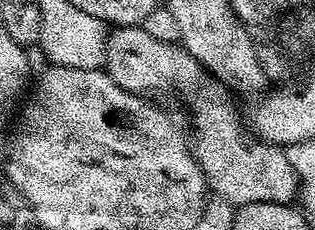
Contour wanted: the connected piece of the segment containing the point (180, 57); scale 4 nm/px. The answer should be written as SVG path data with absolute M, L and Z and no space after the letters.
M139 25L131 27L114 26L105 36L105 66L106 75L119 85L119 89L130 91L133 95L152 96L152 91L178 91L185 98L189 111L193 114L193 131L191 127L191 146L201 171L205 174L208 190L216 198L225 199L234 208L248 203L288 203L292 204L298 198L299 188L297 174L291 169L291 161L287 161L284 150L274 143L262 143L247 130L246 124L237 120L237 107L229 103L230 92L224 86L218 85L213 76L208 74L191 53L182 47L180 42L168 43L150 37Z

